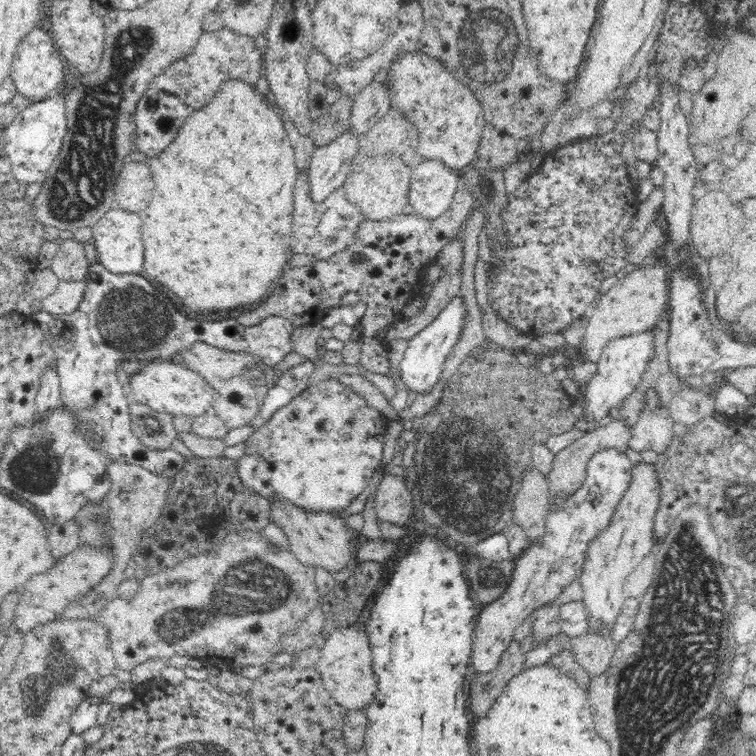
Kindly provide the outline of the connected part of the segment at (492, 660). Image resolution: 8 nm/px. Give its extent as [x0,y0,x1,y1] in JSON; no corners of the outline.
[471,449,633,672]

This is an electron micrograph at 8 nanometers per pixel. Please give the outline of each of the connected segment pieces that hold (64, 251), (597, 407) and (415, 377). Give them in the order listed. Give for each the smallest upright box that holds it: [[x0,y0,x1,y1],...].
[[51,239,88,280],[584,329,654,428],[399,296,464,397]]

